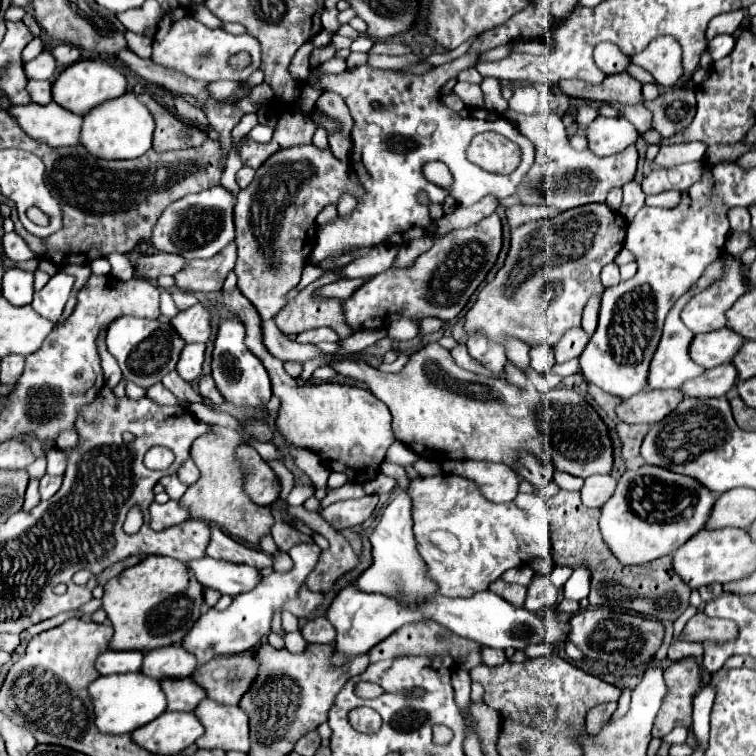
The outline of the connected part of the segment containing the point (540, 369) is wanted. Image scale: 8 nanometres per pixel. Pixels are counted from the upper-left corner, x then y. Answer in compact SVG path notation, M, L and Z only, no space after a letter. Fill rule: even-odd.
M533 347L529 351L529 357L531 357L529 365L541 375L545 375L555 364L554 351L551 347Z

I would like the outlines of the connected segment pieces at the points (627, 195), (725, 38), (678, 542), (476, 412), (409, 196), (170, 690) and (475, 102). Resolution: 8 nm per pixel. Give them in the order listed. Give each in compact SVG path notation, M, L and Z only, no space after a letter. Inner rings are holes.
M629 181L623 185L623 205L619 213L625 217L627 223L633 221L637 211L645 205L645 193L637 181Z
M715 35L711 41L709 41L709 55L713 57L713 61L725 57L727 53L733 51L733 45L735 45L735 37L733 35Z
M643 465L637 471L625 471L617 481L615 493L601 507L601 537L623 565L643 565L675 553L689 537L703 529L715 499L715 493L709 493L709 489L691 477Z
M429 343L413 353L399 373L385 373L381 369L373 369L365 361L351 359L335 361L331 365L337 373L367 383L369 391L389 407L393 415L395 439L429 461L443 463L447 459L481 459L503 463L517 471L517 455L519 451L527 451L539 457L543 463L547 463L549 455L557 471L565 471L575 477L585 479L595 473L611 473L613 447L607 435L607 427L599 419L595 409L571 389L553 389L547 395L539 397L537 391L523 391L503 379L491 379L485 375L463 371L455 365L451 353L439 343Z
M465 53L459 59L449 61L449 63L441 65L441 67L437 67L437 69L433 69L429 73L423 73L423 75L411 75L411 73L393 71L393 69L375 69L375 67L365 63L365 65L359 65L357 69L347 69L347 71L339 73L339 75L325 73L323 77L319 77L319 81L315 83L315 89L341 93L343 99L347 101L347 107L351 109L351 115L355 119L355 127L351 132L351 138L355 143L355 153L351 155L350 164L355 169L359 181L365 185L367 195L365 195L365 201L361 201L357 205L357 209L353 211L349 221L343 221L341 217L337 217L335 221L331 221L327 227L323 227L319 231L317 245L313 249L313 263L319 263L319 261L327 259L329 255L343 255L347 247L357 247L357 245L359 247L375 247L375 245L385 243L385 241L401 243L401 241L395 241L395 235L397 233L399 235L407 233L409 229L413 229L413 225L423 225L425 235L433 233L433 221L429 219L429 207L417 203L417 193L423 191L423 189L427 191L431 203L443 205L445 197L451 195L455 199L455 203L463 205L463 207L477 203L485 195L493 195L493 197L501 199L501 197L509 197L509 195L515 193L517 185L521 183L521 177L529 171L529 167L535 161L533 143L527 137L523 137L509 121L505 121L503 115L495 113L495 111L489 111L489 109L463 109L463 111L457 113L457 111L449 109L445 103L441 103L441 87L443 87L443 83L447 83L451 77L455 77L461 69L467 69L467 67L475 65L477 61L479 61L479 53ZM373 101L379 101L383 107L373 109L373 105L371 105ZM483 131L501 133L501 135L505 135L507 139L515 141L521 147L521 151L523 151L521 165L511 175L507 175L507 177L505 175L491 175L487 171L481 171L471 161L467 161L465 149L467 149L469 141L477 133L483 133ZM429 161L443 161L451 169L451 175L453 175L451 189L441 189L437 185L431 185L423 177L421 169Z
M189 677L187 679L163 679L161 689L167 697L167 711L193 711L205 691L197 687Z
M457 83L453 87L453 91L465 101L467 107L483 107L483 91L479 85L473 85L473 83Z

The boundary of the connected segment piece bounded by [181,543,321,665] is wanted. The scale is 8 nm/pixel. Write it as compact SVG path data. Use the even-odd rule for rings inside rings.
M315 543L295 545L289 551L289 557L293 559L293 569L289 573L273 573L269 577L263 577L261 583L253 591L237 595L225 611L217 611L217 609L203 611L201 617L189 629L189 633L183 637L181 647L195 657L197 665L205 665L215 655L233 655L233 653L237 655L237 653L243 653L261 645L263 639L271 633L273 611L275 609L281 611L283 603L297 595L297 589L303 585L307 573L311 573L320 555L321 549Z

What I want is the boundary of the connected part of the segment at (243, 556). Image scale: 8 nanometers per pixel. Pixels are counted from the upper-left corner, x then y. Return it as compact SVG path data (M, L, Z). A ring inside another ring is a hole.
M213 527L211 541L207 545L207 555L213 557L213 559L227 561L227 563L247 564L257 569L271 567L271 557L267 553L251 549L251 547L245 547L239 541L233 541L219 527Z

